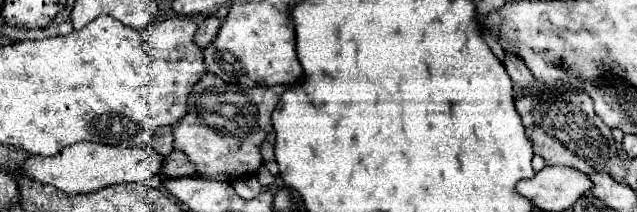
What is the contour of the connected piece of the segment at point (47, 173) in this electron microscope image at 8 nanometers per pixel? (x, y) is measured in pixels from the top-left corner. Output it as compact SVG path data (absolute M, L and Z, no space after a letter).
M80 142L48 158L30 156L24 162L22 172L32 180L56 186L62 192L82 194L82 192L96 192L100 188L106 188L108 184L144 182L146 178L158 174L164 162L166 158L158 154L150 144L136 146L136 148L122 148L122 146L108 146L108 144L96 144L96 142Z

